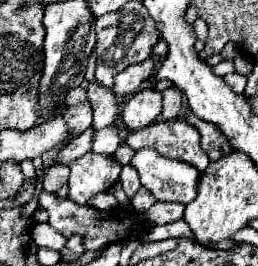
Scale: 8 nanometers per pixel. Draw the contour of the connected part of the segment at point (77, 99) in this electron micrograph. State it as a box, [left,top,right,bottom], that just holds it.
[66,89,90,107]

